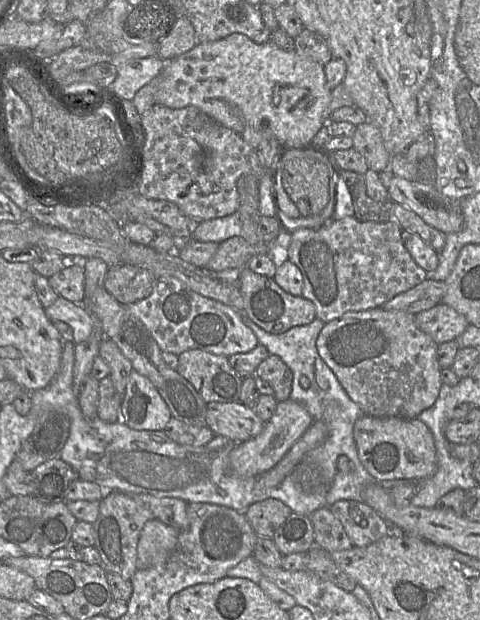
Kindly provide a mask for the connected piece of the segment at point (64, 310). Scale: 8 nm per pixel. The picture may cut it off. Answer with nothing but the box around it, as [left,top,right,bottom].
[45,296,94,344]

